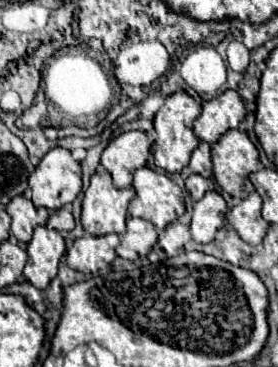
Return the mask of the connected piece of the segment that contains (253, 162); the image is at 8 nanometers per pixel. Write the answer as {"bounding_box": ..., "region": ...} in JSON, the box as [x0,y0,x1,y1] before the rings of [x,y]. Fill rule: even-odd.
{"bounding_box":[213,131,259,199],"region":[[[227,131],[213,147],[213,175],[217,185],[235,199],[245,199],[255,191],[249,175],[259,169],[259,151],[247,133]]]}

